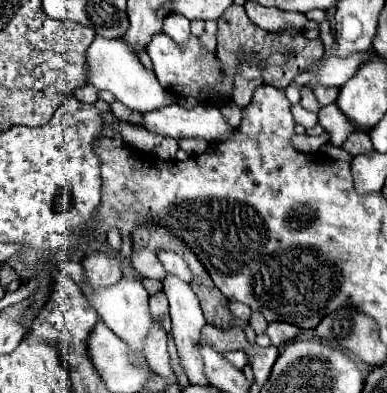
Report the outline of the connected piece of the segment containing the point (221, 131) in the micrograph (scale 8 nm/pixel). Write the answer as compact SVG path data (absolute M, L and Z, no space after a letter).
M171 104L159 110L143 114L141 126L153 134L169 138L203 138L207 142L227 140L235 128L231 128L213 104L199 104L191 110Z

